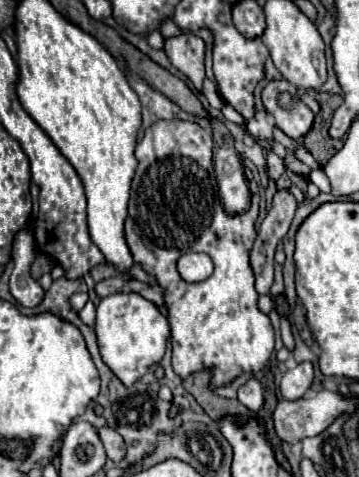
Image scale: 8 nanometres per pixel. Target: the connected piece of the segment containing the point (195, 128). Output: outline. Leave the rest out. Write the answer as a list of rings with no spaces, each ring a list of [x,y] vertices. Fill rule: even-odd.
[[[179,119],[157,121],[145,131],[145,137],[139,141],[135,149],[139,167],[135,171],[131,185],[125,237],[135,263],[139,263],[147,273],[151,273],[157,279],[157,283],[165,289],[165,303],[167,303],[167,317],[171,325],[171,345],[173,345],[173,371],[181,379],[187,379],[197,371],[209,369],[211,385],[225,387],[243,373],[257,373],[267,367],[267,361],[273,351],[273,327],[269,317],[261,313],[257,307],[259,295],[253,287],[255,279],[249,265],[249,251],[257,237],[253,225],[259,215],[259,195],[257,193],[253,195],[253,205],[249,211],[235,217],[227,215],[217,195],[211,147],[213,147],[211,131],[191,121],[179,121]],[[191,251],[203,251],[213,259],[215,271],[209,277],[209,281],[187,283],[181,279],[177,271],[177,259]]]

